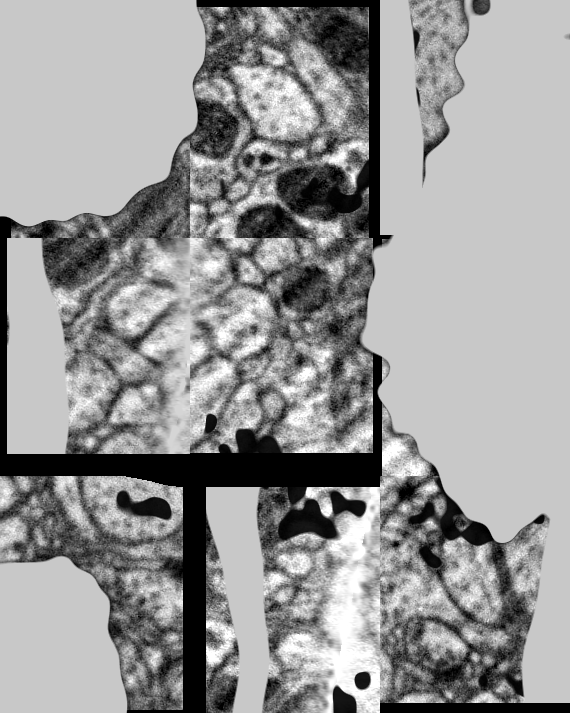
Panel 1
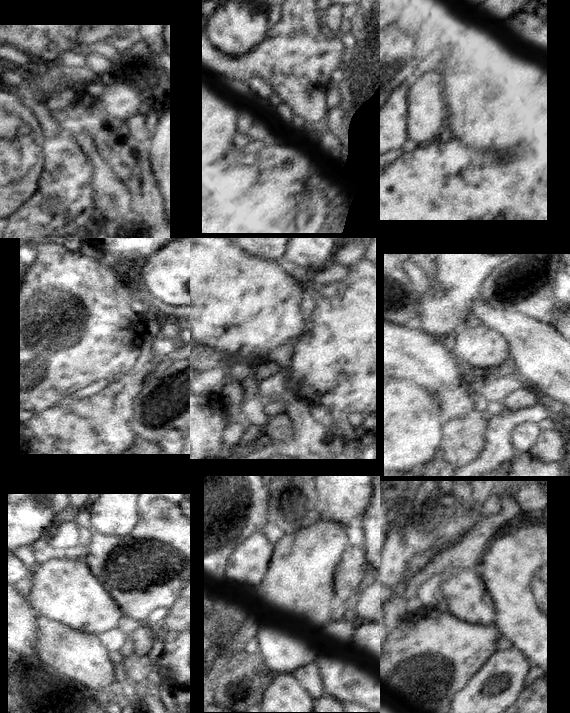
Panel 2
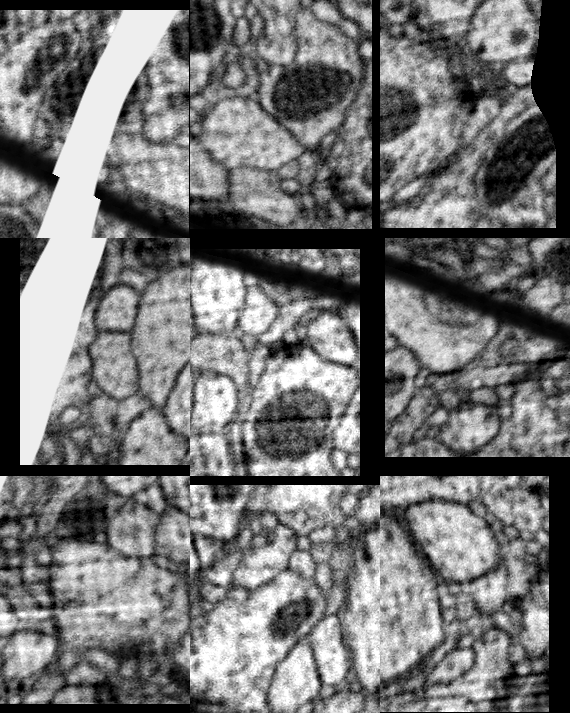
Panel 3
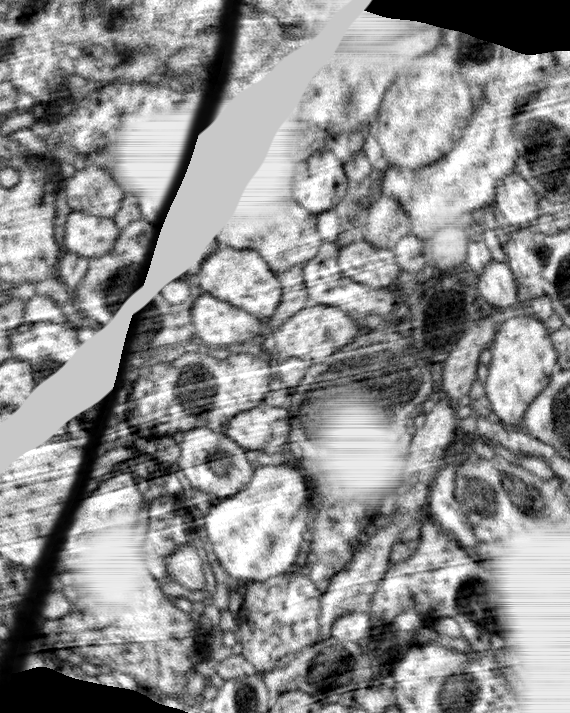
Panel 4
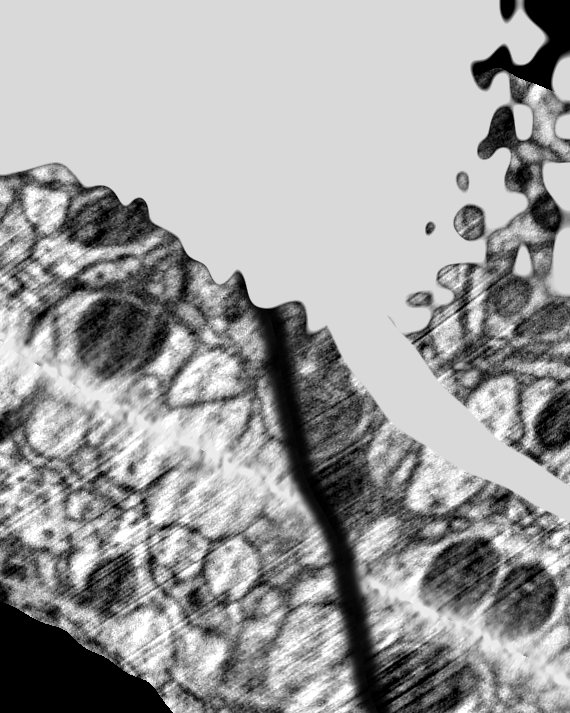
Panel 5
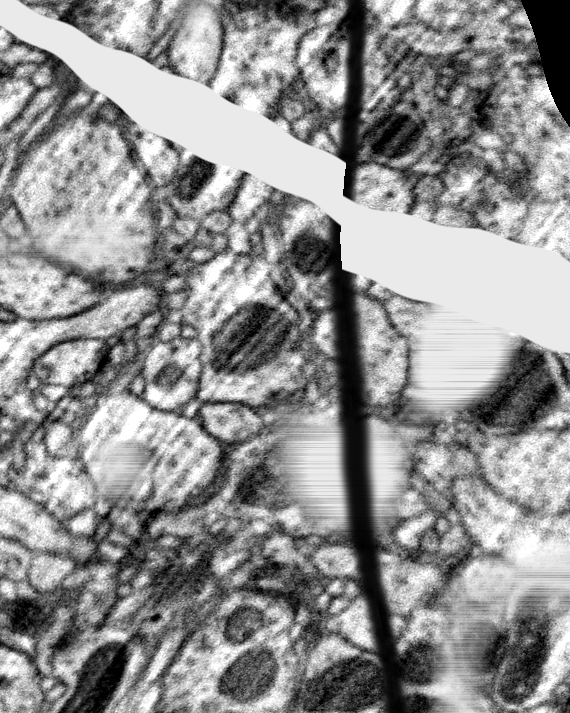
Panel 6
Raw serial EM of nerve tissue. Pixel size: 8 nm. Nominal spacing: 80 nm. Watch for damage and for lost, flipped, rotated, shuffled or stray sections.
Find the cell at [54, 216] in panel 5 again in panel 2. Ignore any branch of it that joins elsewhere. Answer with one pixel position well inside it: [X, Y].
[424, 113]

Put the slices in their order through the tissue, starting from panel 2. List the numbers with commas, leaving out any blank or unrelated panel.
2, 3, 6, 1, 4, 5

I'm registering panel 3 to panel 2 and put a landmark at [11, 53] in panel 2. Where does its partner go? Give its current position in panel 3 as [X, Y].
[432, 259]

